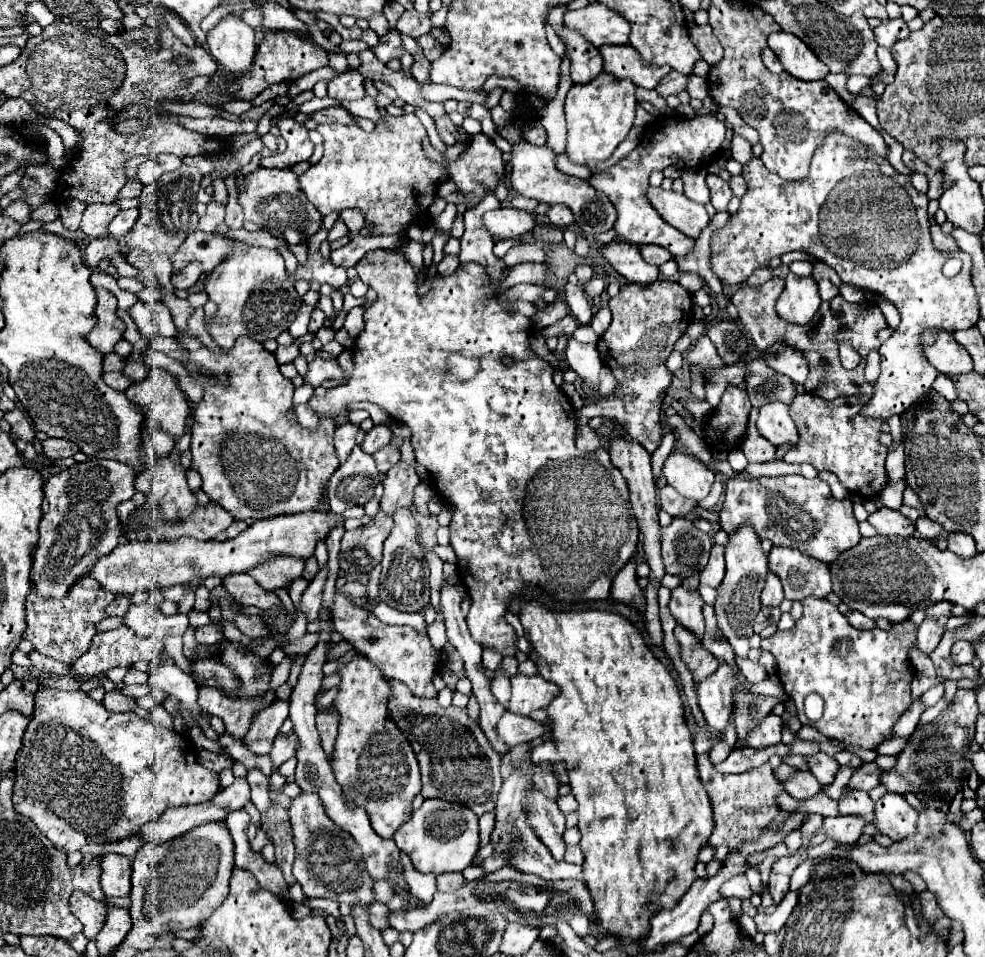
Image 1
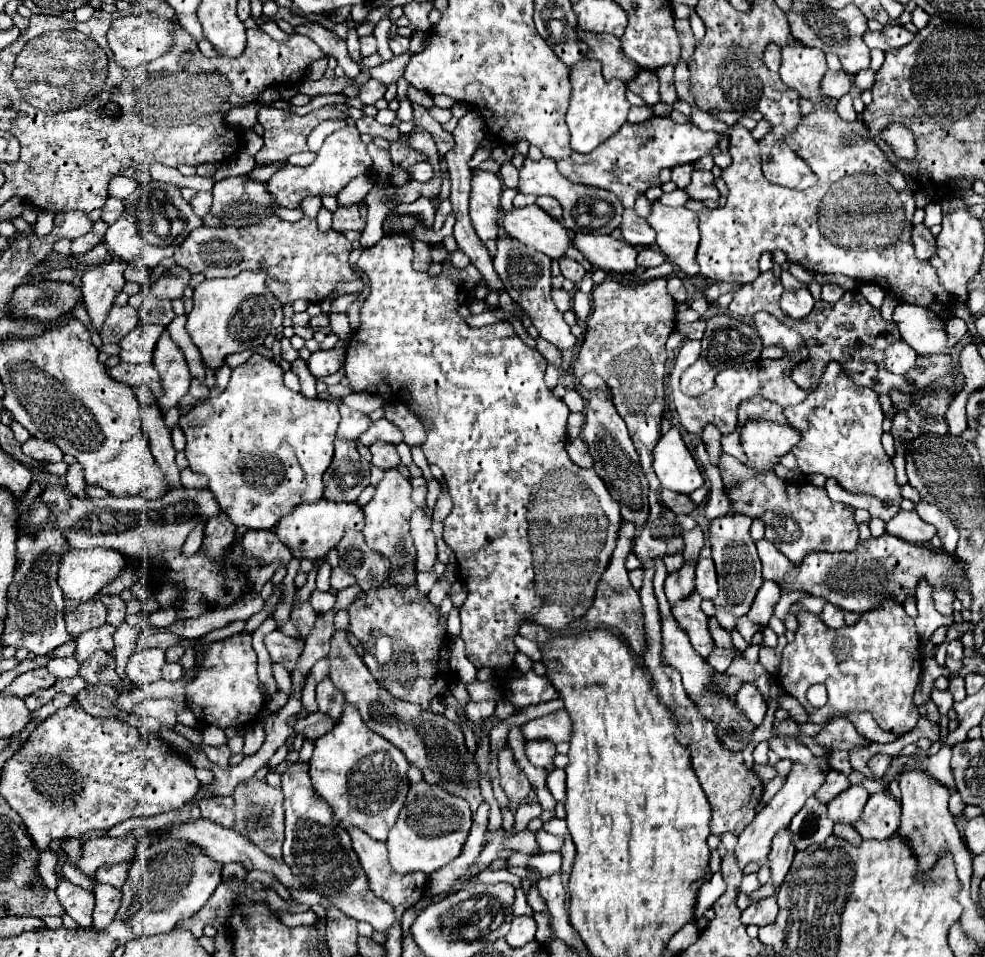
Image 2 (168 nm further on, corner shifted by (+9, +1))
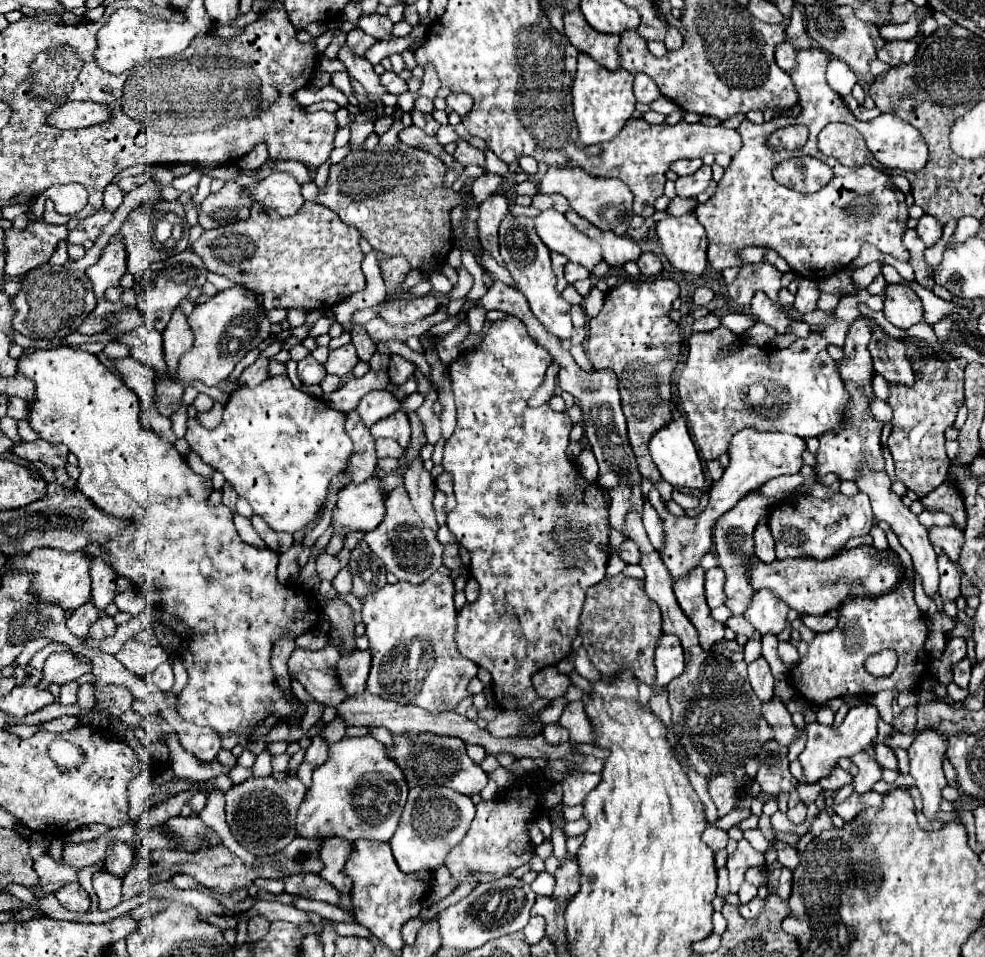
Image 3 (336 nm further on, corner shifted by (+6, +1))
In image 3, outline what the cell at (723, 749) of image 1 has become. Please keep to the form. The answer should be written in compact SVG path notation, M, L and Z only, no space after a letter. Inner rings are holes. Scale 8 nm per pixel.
M741 615L741 617L731 617L731 619L727 619L727 623L725 623L725 627L729 627L729 629L733 629L735 633L745 633L747 637L751 637L753 633L755 633L755 629L747 623L747 619Z

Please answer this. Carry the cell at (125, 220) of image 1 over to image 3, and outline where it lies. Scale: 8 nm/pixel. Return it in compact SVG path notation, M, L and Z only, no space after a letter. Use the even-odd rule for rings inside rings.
M115 183L107 185L107 189L105 189L105 197L103 197L105 207L107 207L109 211L115 211L115 209L121 205L121 199L123 199L123 189L121 189L119 185L115 185Z

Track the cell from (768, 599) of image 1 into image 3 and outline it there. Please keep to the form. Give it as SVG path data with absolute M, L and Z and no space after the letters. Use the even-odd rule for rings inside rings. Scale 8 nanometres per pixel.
M757 591L743 615L761 635L777 635L787 625L787 611L789 607L785 607L785 603L781 603L769 591Z

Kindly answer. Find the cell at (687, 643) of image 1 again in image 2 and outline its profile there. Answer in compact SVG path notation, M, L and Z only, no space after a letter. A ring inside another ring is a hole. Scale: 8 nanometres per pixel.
M698 593L690 599L682 599L682 603L676 603L672 607L672 615L678 621L678 625L690 635L692 647L706 659L712 653L714 643L708 633L708 617L700 609L700 601L702 597Z

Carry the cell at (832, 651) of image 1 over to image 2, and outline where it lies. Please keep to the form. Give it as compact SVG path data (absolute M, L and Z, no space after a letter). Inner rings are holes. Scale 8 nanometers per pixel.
M888 603L888 607L864 613L856 625L844 629L826 627L826 623L810 611L798 611L796 619L796 639L782 651L778 683L788 695L800 701L810 723L822 725L846 717L852 711L866 711L876 719L880 729L890 733L902 735L916 725L920 713L912 703L912 693L922 663L918 657L914 619L906 615L900 603ZM816 683L828 689L828 703L822 709L814 709L806 701L806 691Z

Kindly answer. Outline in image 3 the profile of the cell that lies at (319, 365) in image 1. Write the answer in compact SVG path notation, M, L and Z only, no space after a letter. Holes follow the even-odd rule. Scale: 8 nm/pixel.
M349 343L349 345L343 345L335 351L329 351L329 359L327 359L327 373L333 373L337 377L345 377L353 371L353 367L359 363L357 359L357 353L355 353L355 347Z

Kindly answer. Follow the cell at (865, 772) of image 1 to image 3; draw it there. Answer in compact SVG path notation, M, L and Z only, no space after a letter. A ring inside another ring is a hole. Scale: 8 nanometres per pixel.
M879 743L879 745L875 745L875 759L877 759L877 763L885 769L897 769L897 757L895 757L895 753L893 753L893 749L891 747L887 747L887 745L883 745L883 743Z

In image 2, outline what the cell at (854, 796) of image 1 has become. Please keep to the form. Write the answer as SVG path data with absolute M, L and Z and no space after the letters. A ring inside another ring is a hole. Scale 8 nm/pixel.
M830 771L828 773L828 777L826 777L826 781L822 783L822 787L816 791L816 799L820 801L820 803L830 803L834 797L838 797L842 791L846 791L850 787L850 783L848 783L848 779L846 779L846 775L844 773L840 773L840 771Z

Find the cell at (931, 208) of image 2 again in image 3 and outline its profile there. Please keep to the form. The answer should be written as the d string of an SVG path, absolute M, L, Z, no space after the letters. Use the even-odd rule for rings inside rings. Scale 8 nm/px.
M923 215L921 219L919 219L919 223L917 223L917 233L919 233L919 237L923 239L923 243L927 245L927 247L933 247L939 239L941 239L941 235L943 235L943 227L937 223L937 219L933 219L931 215Z

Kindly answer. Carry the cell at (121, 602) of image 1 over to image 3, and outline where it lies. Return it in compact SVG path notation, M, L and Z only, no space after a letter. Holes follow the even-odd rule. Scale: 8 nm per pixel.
M85 603L79 609L73 611L73 615L67 619L67 629L75 635L75 637L87 637L89 627L99 619L99 611L93 603Z

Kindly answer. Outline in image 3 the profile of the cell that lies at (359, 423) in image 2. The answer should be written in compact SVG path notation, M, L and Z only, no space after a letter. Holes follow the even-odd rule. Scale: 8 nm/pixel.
M383 389L383 391L369 391L361 403L357 405L357 413L361 415L361 419L365 421L367 427L371 427L373 423L377 423L379 419L385 419L387 415L399 411L401 403L399 399L393 395L393 391Z

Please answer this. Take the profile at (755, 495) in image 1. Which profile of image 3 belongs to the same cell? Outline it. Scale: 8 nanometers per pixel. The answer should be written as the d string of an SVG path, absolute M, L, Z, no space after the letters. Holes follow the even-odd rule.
M835 493L827 499L815 499L809 495L795 495L791 501L777 505L769 515L769 527L773 531L777 559L789 557L811 557L811 559L829 559L833 557L851 537L867 535L873 527L873 511L869 505L869 497L865 493L857 493L853 497L845 497L843 493Z

